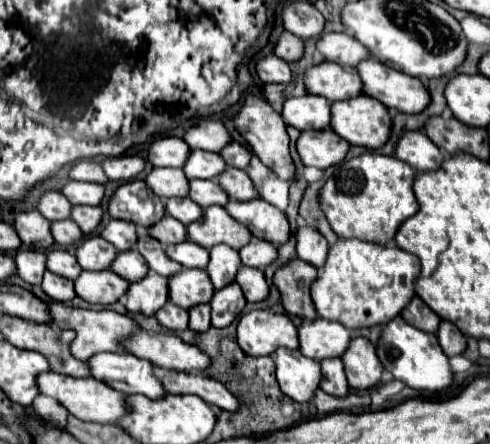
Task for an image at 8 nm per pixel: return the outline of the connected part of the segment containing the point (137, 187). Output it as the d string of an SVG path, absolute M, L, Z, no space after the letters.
M135 179L123 183L109 201L109 213L113 219L131 221L139 227L153 227L165 215L165 205L159 195L155 195L145 181Z

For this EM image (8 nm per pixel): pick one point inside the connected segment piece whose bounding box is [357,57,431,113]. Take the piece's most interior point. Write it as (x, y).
(397, 91)

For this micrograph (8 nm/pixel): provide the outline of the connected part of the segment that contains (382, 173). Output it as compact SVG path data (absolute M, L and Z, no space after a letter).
M365 153L341 163L341 173L335 173L325 181L319 201L339 237L391 245L401 223L419 211L413 181L415 171L397 157Z

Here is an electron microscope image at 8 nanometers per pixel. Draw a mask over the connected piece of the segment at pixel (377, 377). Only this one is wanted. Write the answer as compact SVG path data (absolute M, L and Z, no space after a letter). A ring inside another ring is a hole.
M357 337L349 343L347 353L343 355L345 373L353 389L373 389L381 383L383 365L375 353L375 347L369 339Z

